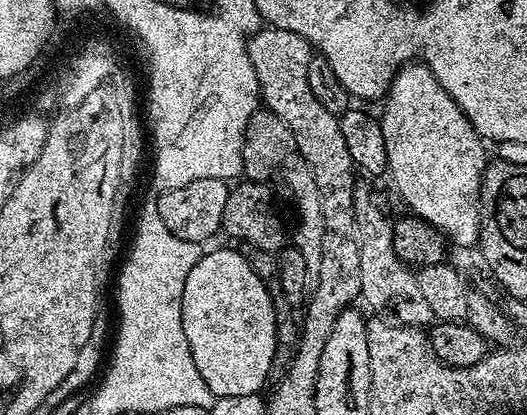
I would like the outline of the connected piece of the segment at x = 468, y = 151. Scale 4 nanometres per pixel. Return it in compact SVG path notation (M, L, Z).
M409 62L401 67L388 87L383 104L384 116L381 115L379 121L386 144L387 175L392 176L397 194L408 207L405 209L427 224L433 224L458 247L468 248L471 244L473 247L480 239L480 187L486 167L485 141L476 133L454 98L450 98L438 78L434 78L432 71L422 62Z

